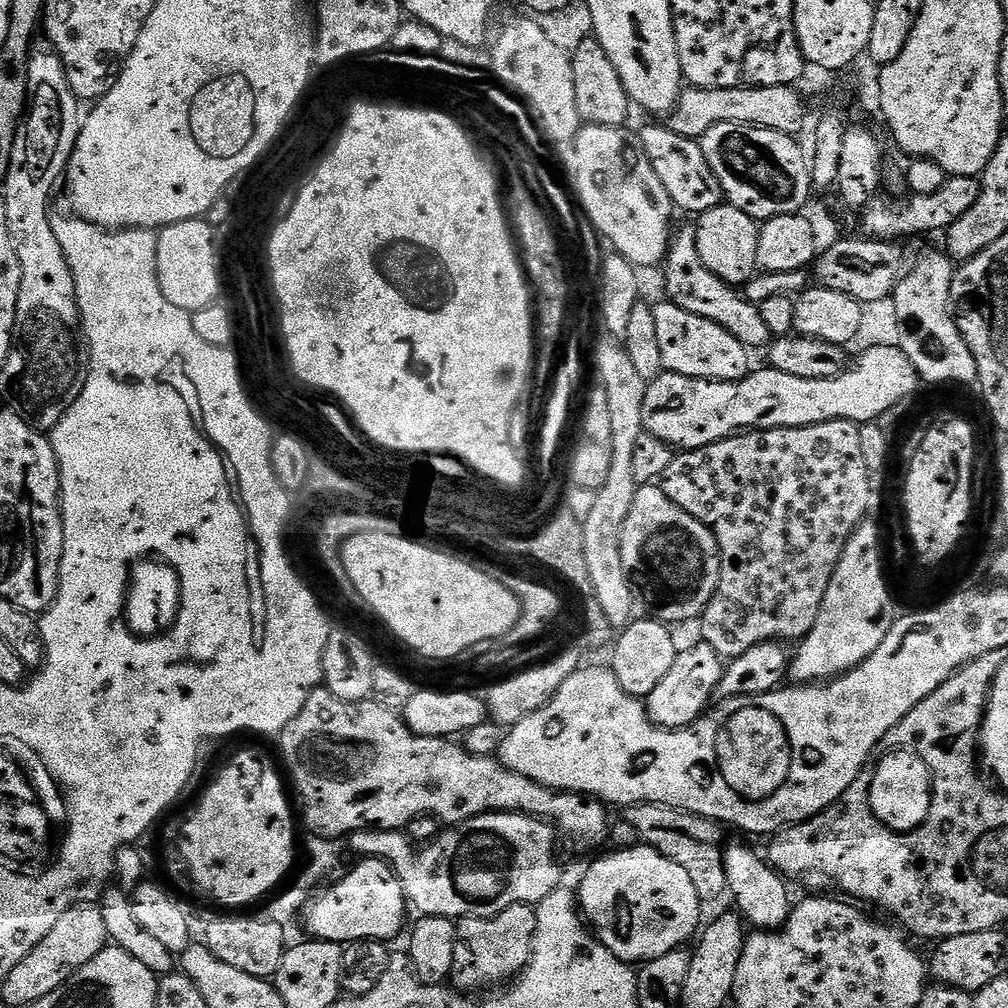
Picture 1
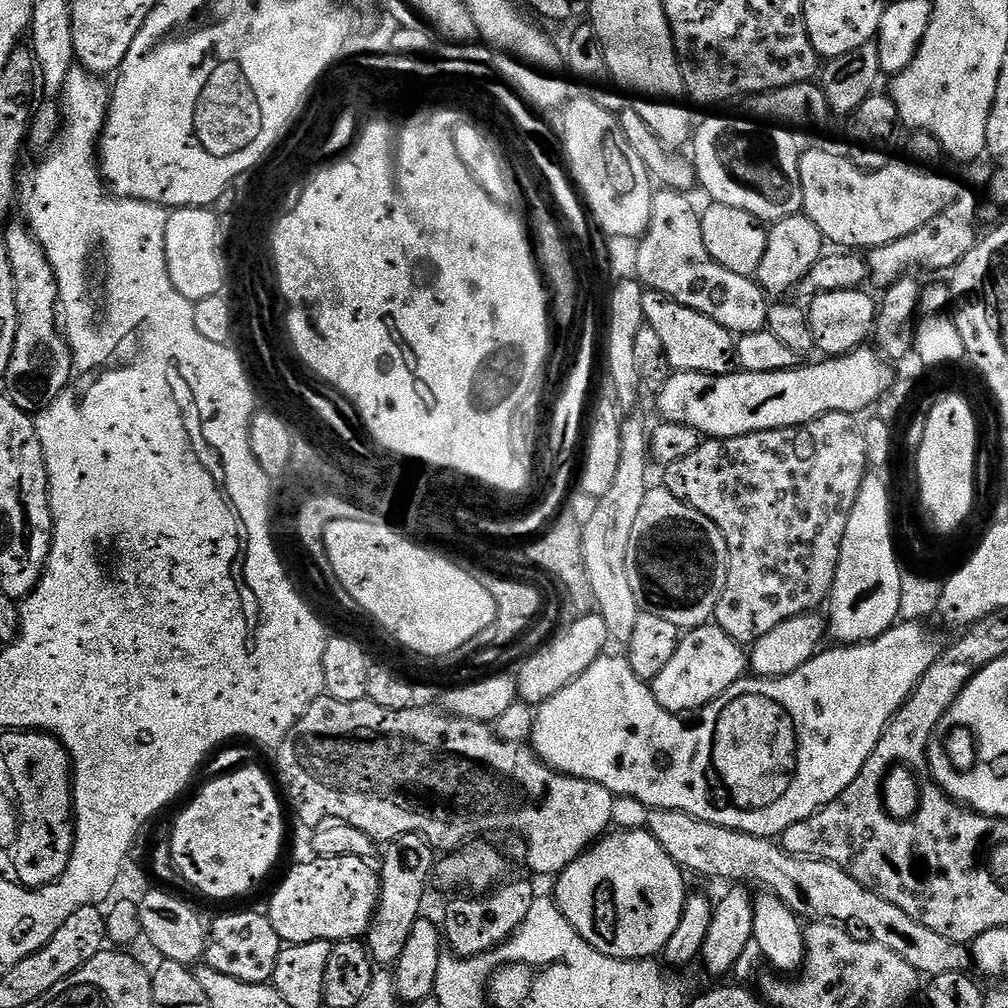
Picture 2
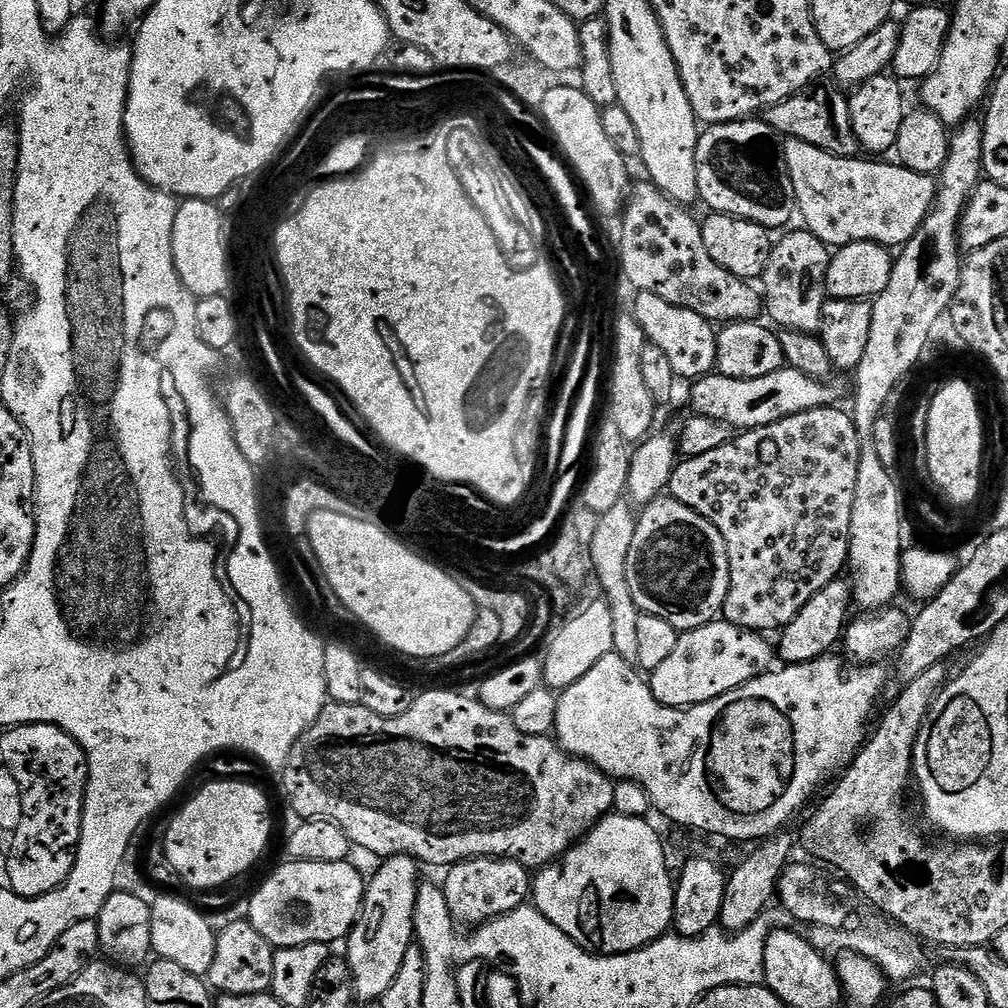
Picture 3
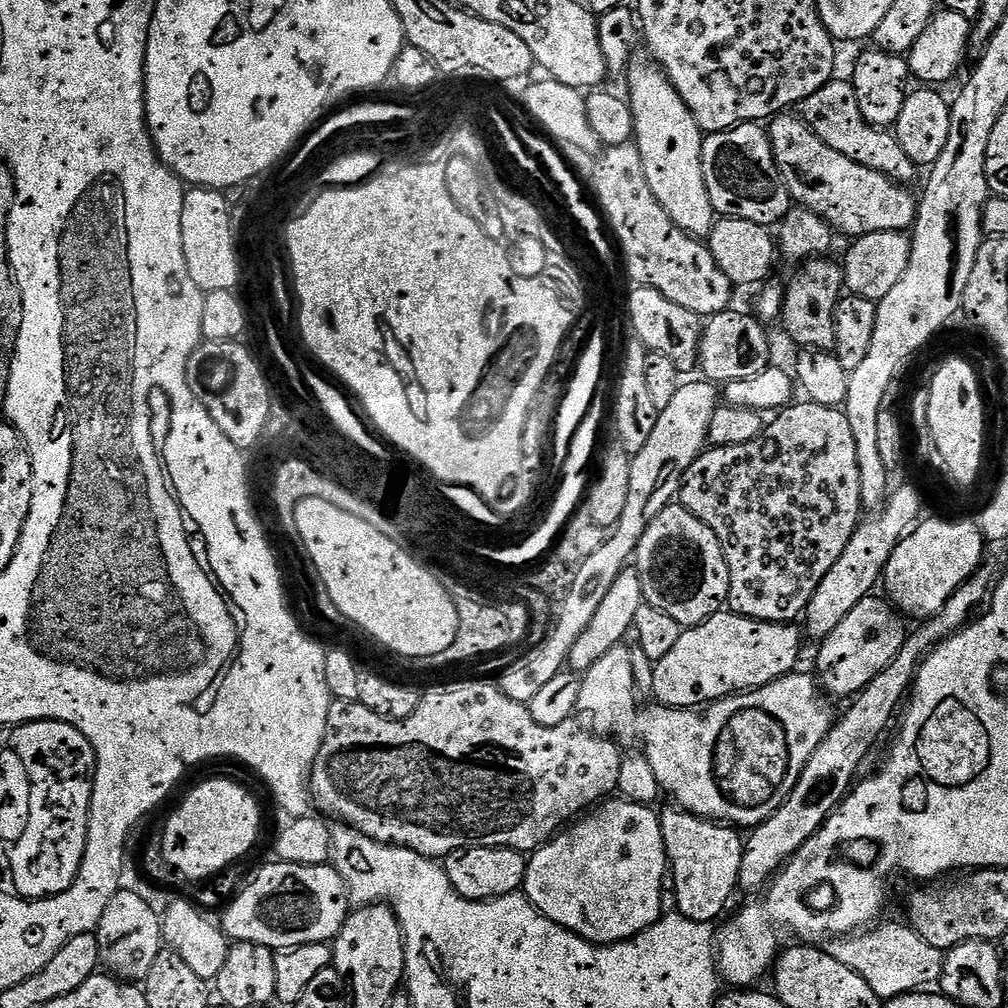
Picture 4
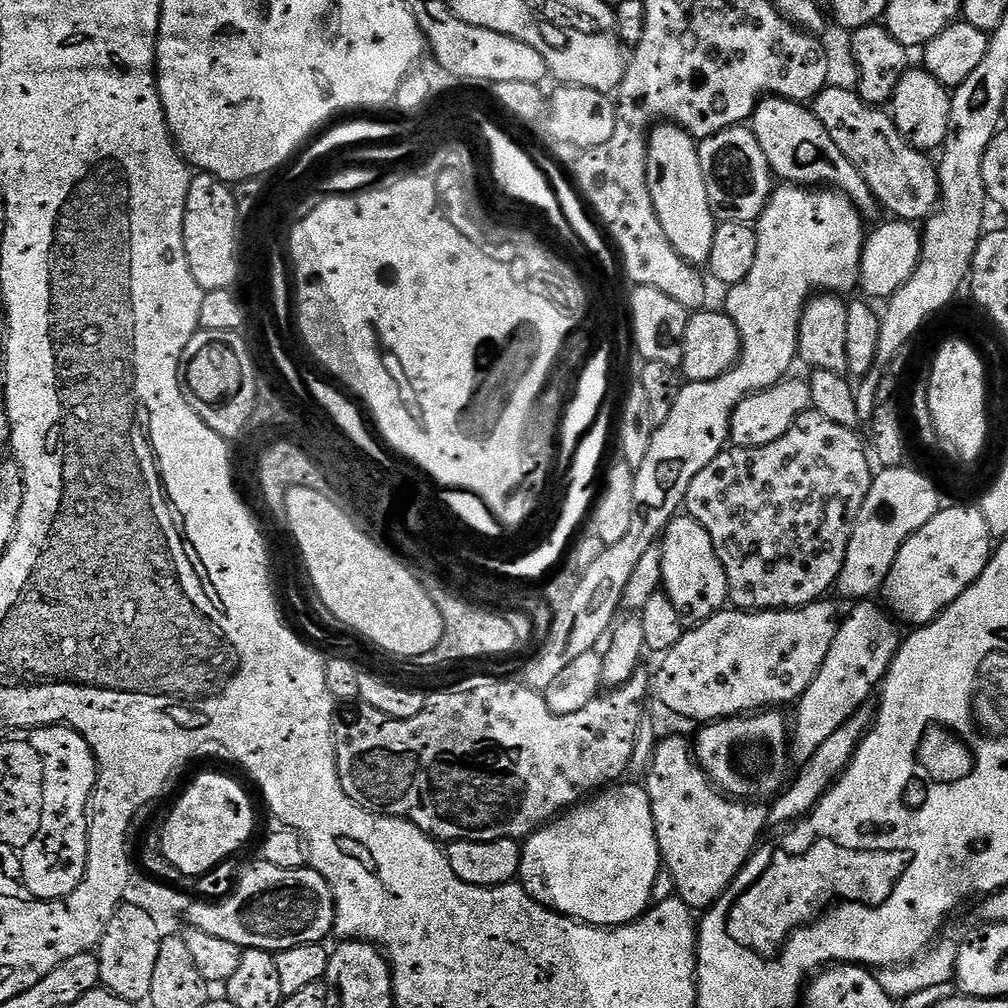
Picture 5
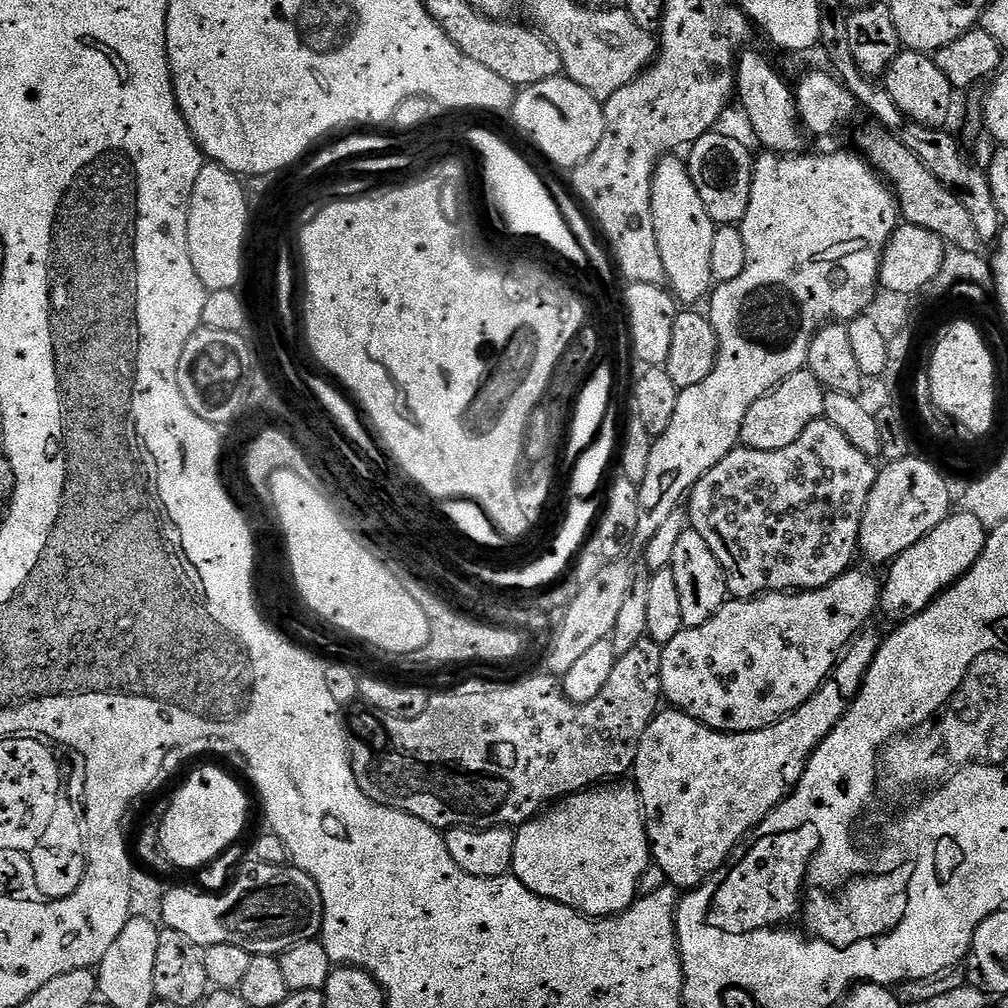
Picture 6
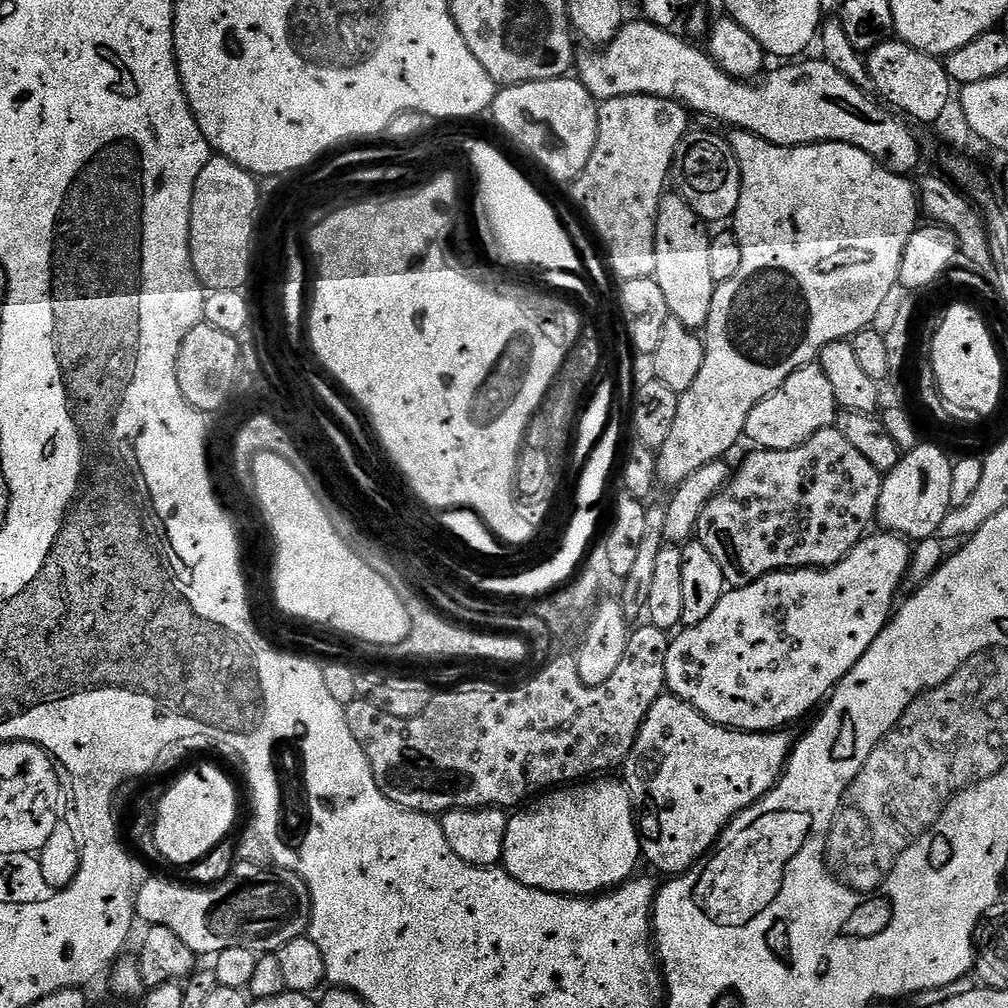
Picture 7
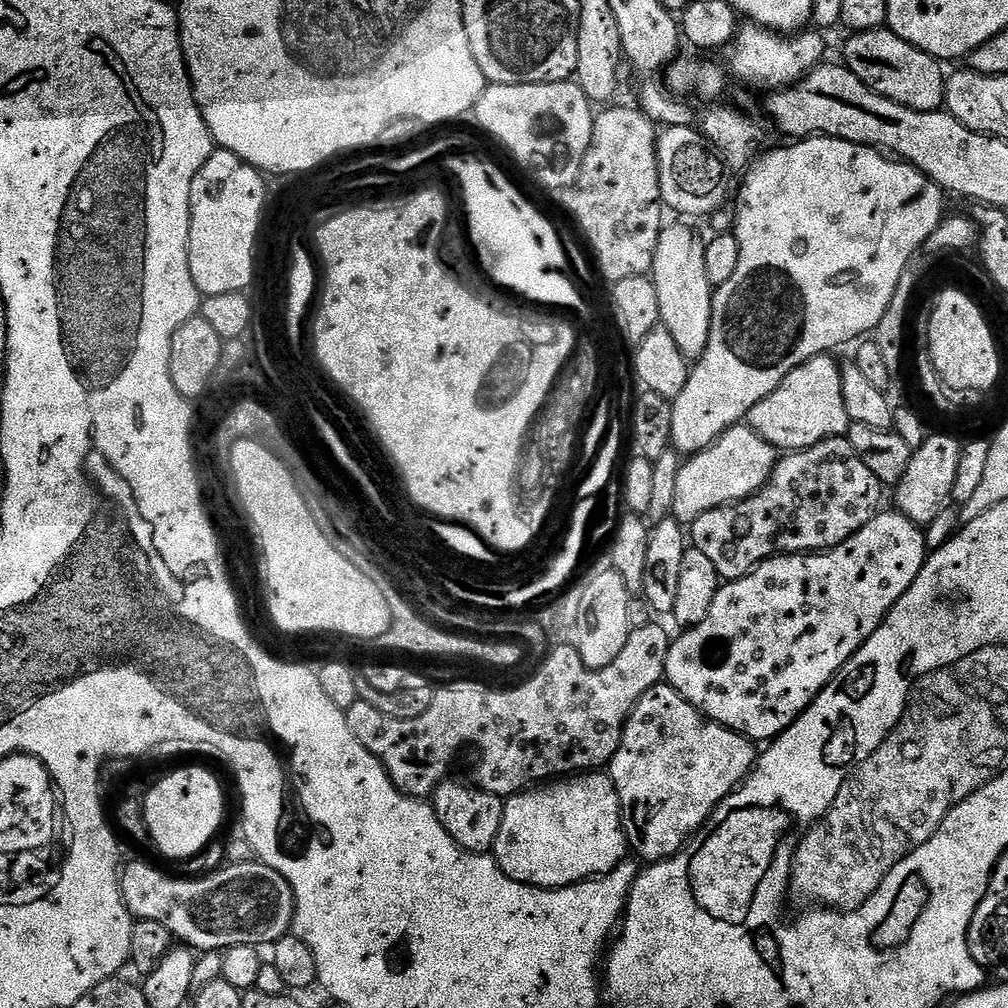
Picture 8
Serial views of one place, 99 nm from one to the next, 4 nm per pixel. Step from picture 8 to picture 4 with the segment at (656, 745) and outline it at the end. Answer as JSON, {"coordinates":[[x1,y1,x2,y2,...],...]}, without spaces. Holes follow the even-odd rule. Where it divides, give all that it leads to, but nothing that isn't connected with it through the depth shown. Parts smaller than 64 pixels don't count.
{"coordinates":[[873,594,862,598,862,602,838,622,837,629,819,641,820,653,816,656,815,671,824,672,822,688,829,697,852,698,870,686,870,682,894,662,908,638,910,628,904,625,905,617,887,599,879,600,878,596],[671,806,659,813,662,826,664,850,668,854,670,865,670,888,676,891,675,911,681,912,691,920,707,920,716,922,725,915,732,895,737,895,742,870,742,854,744,853,745,837,735,827,715,820,703,820,693,812,686,812,679,807]]}

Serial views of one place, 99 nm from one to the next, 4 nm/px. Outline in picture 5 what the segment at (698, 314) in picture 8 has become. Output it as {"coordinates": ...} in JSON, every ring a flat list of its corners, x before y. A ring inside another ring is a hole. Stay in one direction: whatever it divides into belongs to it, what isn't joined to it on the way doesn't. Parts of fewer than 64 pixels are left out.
{"coordinates":[[667,122,653,127,648,134,648,189,654,202,654,214,658,214,658,222,662,222,670,246,678,250,686,263,707,265,718,221,710,210,706,178,702,178,700,149,693,133]]}

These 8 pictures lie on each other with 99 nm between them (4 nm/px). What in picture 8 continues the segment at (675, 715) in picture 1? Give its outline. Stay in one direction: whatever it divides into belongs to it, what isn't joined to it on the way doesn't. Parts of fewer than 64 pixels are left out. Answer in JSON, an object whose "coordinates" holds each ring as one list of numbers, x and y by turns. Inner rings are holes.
{"coordinates":[[881,510,858,534,828,552,763,560,749,576,721,583,706,619,673,639,664,667,667,683,715,724,753,742,771,742,816,701,820,691,878,630,898,598,910,590,929,555,921,525,901,512]]}

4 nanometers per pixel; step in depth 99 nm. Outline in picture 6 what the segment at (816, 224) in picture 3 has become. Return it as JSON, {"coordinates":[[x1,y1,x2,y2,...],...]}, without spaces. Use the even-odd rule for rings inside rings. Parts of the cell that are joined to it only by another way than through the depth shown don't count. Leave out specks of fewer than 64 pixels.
{"coordinates":[[741,51,736,62,735,95,738,100,740,96,744,116,748,119,753,134,760,139,759,147,781,154,803,153,805,133,800,125,800,113,796,110,796,93,793,85,788,85,776,73,775,66,762,53,748,51]]}

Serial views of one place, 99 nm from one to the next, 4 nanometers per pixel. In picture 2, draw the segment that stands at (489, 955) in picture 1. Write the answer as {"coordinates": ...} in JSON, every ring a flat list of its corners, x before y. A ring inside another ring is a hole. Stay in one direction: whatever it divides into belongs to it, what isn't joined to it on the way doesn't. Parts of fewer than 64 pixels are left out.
{"coordinates":[[516,880,513,884,504,882,491,894,483,898,452,898,442,919,442,936,447,947,457,957,481,956,509,940,512,934,526,922,530,914,532,901,538,895,538,889,528,880]]}

